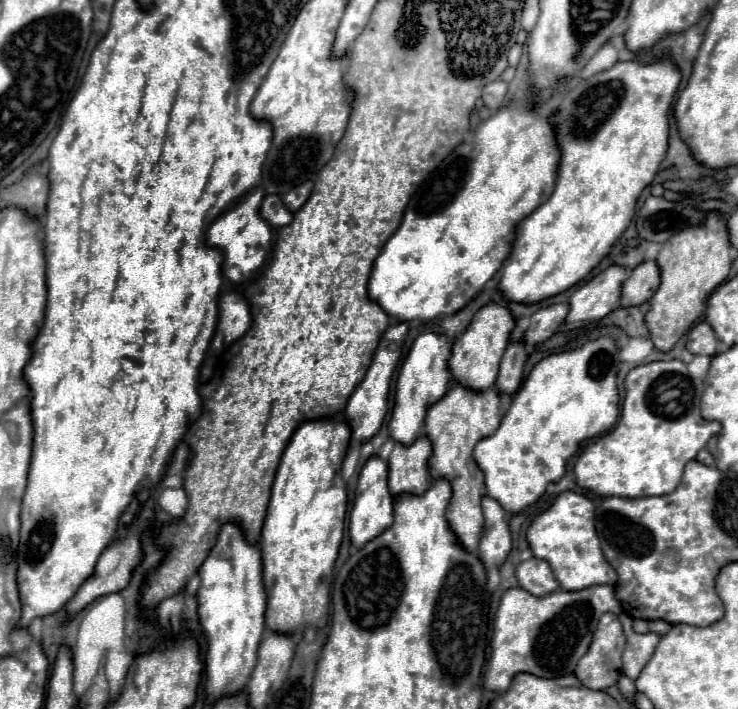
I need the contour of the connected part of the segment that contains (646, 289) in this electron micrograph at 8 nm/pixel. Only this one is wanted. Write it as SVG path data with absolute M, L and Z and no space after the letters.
M644 261L632 269L630 277L624 281L620 307L634 307L650 301L660 285L660 273L656 261Z

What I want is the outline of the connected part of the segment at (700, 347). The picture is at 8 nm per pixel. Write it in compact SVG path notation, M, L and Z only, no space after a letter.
M706 321L696 323L692 327L692 331L686 337L686 349L694 355L708 355L708 357L716 355L718 341L716 341L716 335L714 335L712 327Z

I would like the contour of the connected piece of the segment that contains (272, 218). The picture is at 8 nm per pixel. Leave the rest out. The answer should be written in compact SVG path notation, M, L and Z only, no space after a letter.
M264 195L260 205L260 217L268 221L272 227L282 227L292 221L292 213L284 207L278 195Z

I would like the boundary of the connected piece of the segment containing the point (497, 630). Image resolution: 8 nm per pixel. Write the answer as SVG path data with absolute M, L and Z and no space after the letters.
M594 585L582 591L558 589L546 597L536 597L522 587L512 587L502 595L494 617L492 655L484 671L484 689L506 691L516 673L532 673L536 677L572 675L580 657L588 651L598 619L606 613L622 613L612 585Z

